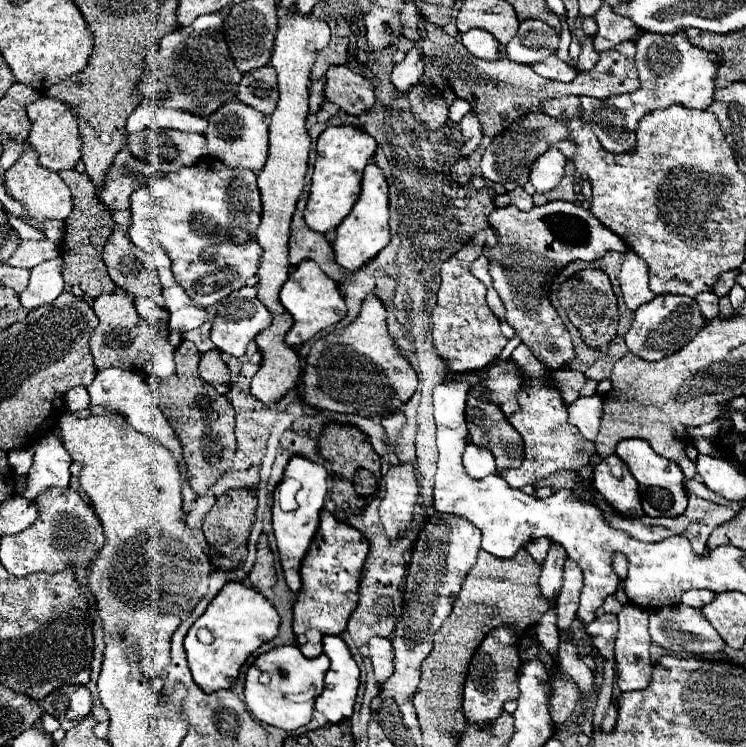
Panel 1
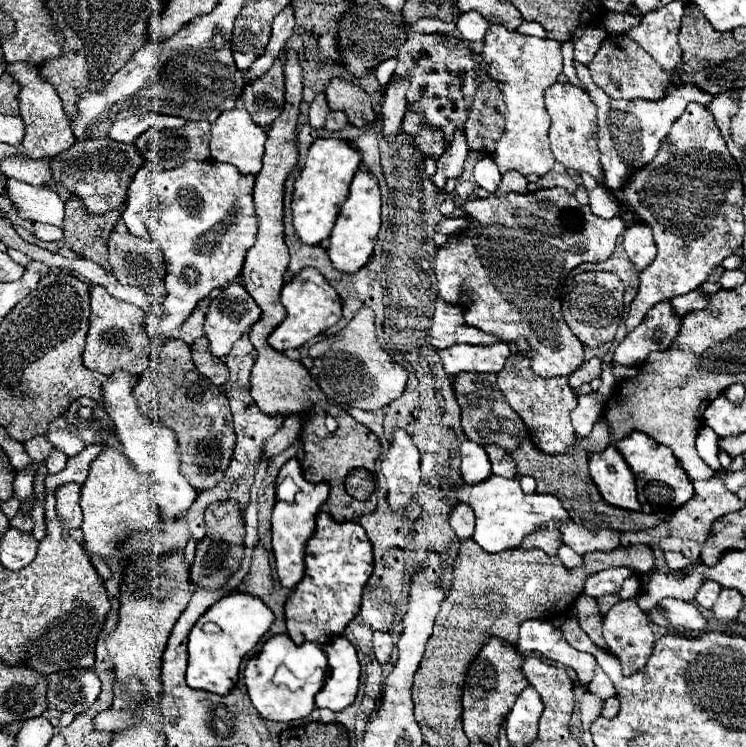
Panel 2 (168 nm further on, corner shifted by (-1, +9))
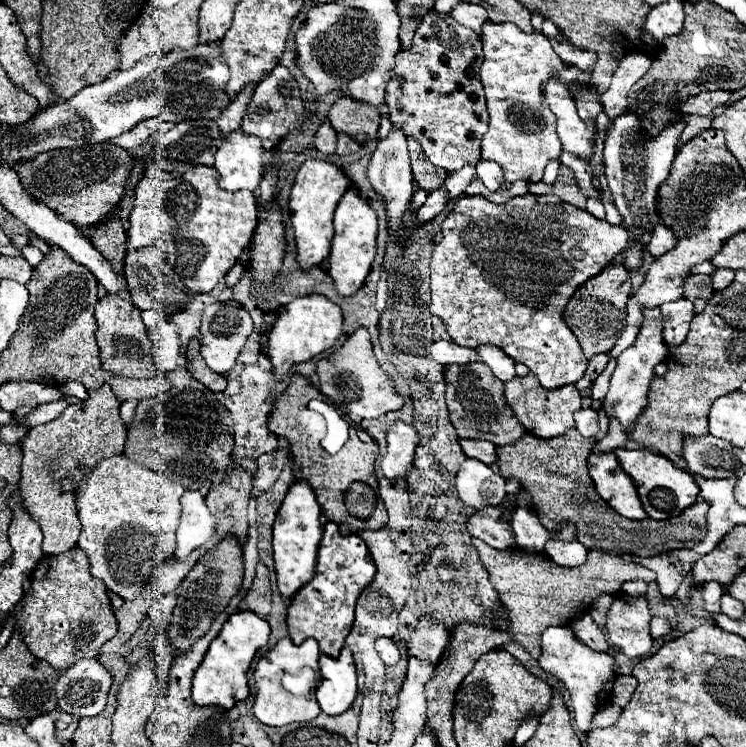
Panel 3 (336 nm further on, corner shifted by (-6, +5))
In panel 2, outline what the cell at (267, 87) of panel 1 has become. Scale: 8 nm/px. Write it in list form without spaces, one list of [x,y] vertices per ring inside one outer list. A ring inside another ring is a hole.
[[[276,59],[264,75],[246,83],[240,99],[244,101],[244,109],[258,125],[270,125],[284,107],[282,61]]]

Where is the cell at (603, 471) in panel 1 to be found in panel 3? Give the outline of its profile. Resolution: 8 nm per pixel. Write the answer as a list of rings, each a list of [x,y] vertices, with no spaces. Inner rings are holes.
[[[615,453],[589,455],[587,465],[589,465],[589,475],[595,483],[597,493],[619,515],[623,515],[627,519],[647,517],[647,513],[643,511],[643,505],[639,503],[639,495],[635,491],[635,485],[631,483],[631,477],[619,467]]]

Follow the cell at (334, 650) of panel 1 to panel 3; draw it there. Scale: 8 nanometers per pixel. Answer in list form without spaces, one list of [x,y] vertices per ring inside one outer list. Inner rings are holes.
[[[343,647],[337,659],[321,655],[319,675],[321,679],[315,693],[321,711],[327,715],[341,715],[353,705],[357,697],[357,673],[351,651]]]

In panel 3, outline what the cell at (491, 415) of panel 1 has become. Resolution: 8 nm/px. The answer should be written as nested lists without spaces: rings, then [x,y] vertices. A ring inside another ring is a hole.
[[[465,363],[465,365],[447,365],[445,371],[445,399],[449,409],[449,419],[459,437],[469,439],[485,439],[495,445],[511,445],[525,435],[525,427],[515,419],[511,409],[505,405],[503,383],[491,373],[491,369],[481,363]]]

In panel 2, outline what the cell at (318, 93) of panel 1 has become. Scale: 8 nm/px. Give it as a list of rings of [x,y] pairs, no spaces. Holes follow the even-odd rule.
[[[318,93],[316,99],[312,101],[310,105],[310,125],[312,127],[324,127],[324,119],[328,115],[328,103],[326,103],[326,95],[324,93]]]

